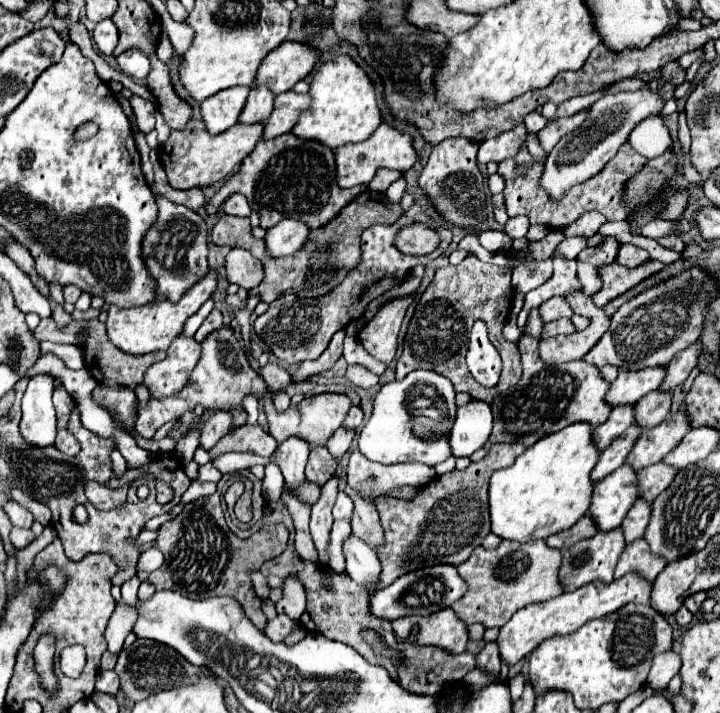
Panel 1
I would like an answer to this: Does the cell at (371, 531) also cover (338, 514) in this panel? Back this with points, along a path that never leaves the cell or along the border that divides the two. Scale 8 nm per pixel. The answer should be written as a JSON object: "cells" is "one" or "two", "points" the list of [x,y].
{"cells":"two","points":[[344,490],[353,499],[355,505],[353,519],[352,521],[350,521]]}

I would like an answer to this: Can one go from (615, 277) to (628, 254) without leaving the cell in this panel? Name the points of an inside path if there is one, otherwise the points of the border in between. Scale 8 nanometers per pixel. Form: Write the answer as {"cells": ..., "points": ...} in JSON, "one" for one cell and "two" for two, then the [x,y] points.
{"cells":"two","points":[[616,260],[622,267],[634,268],[639,267],[639,264],[646,263],[646,261],[650,259]]}

